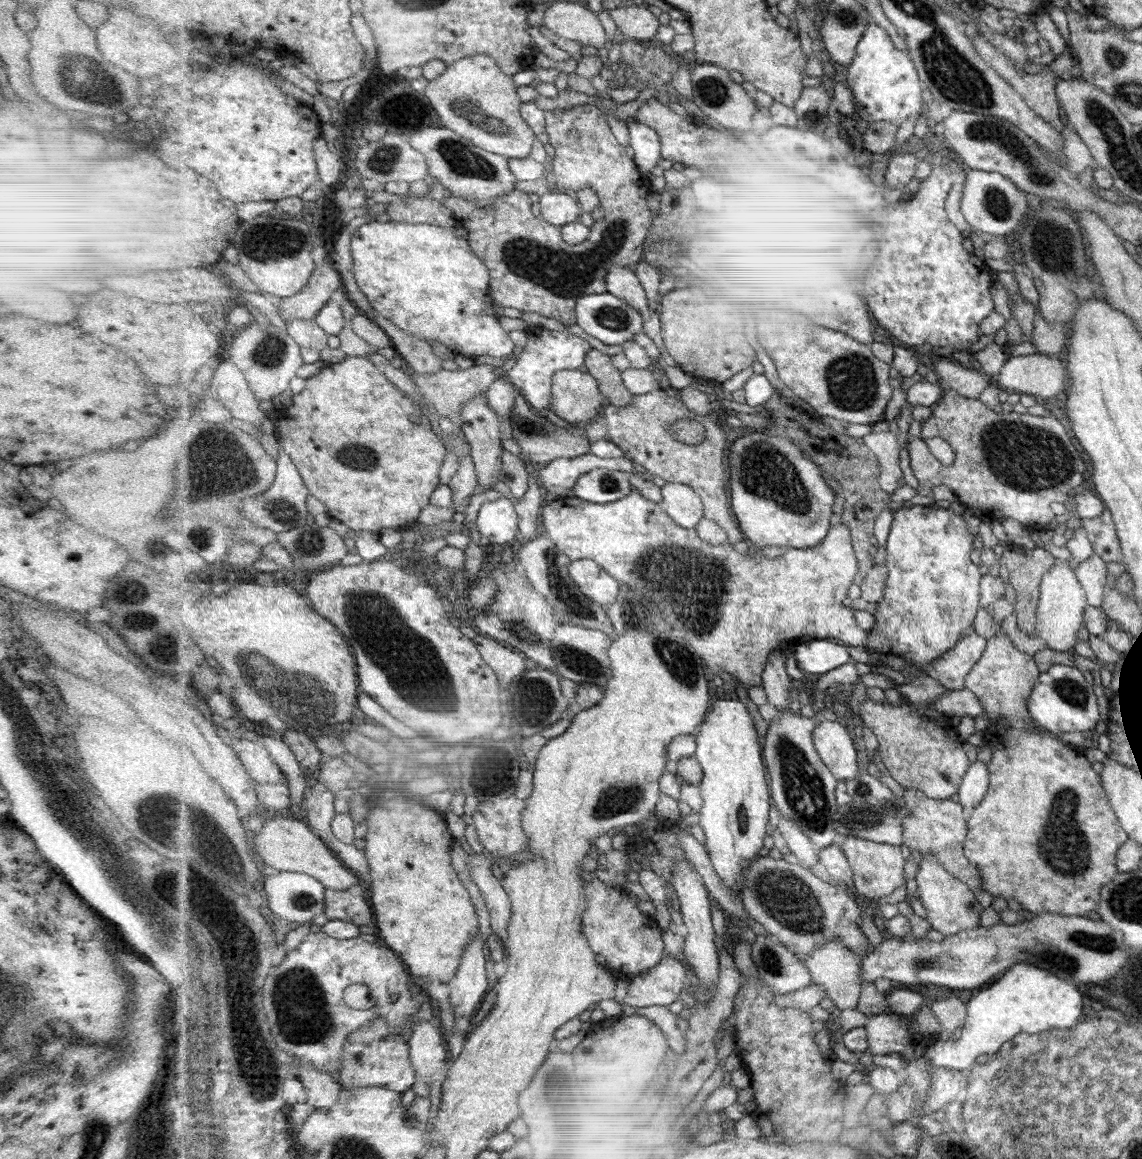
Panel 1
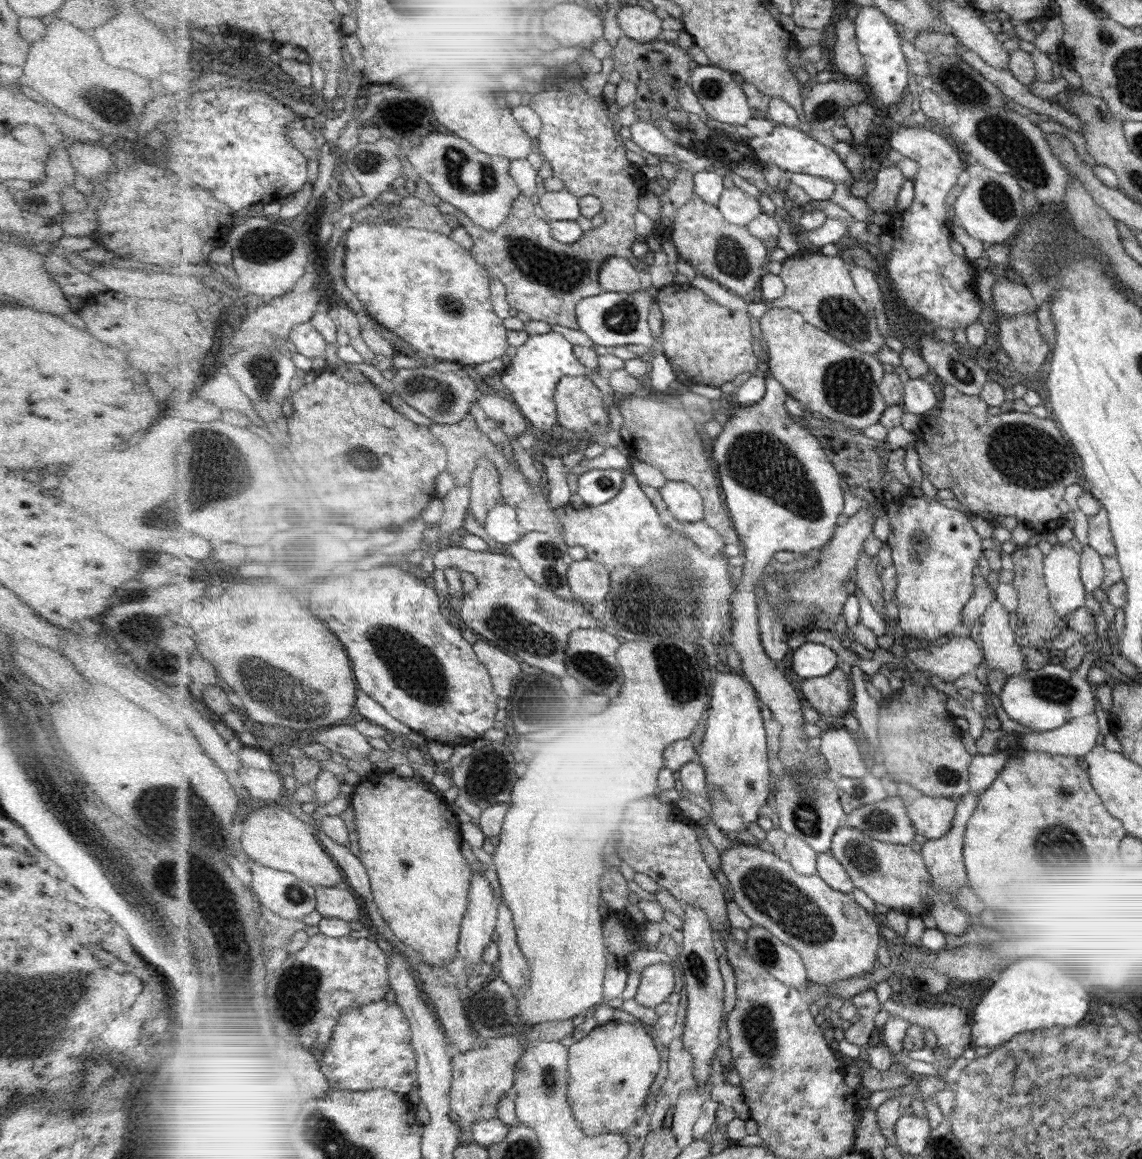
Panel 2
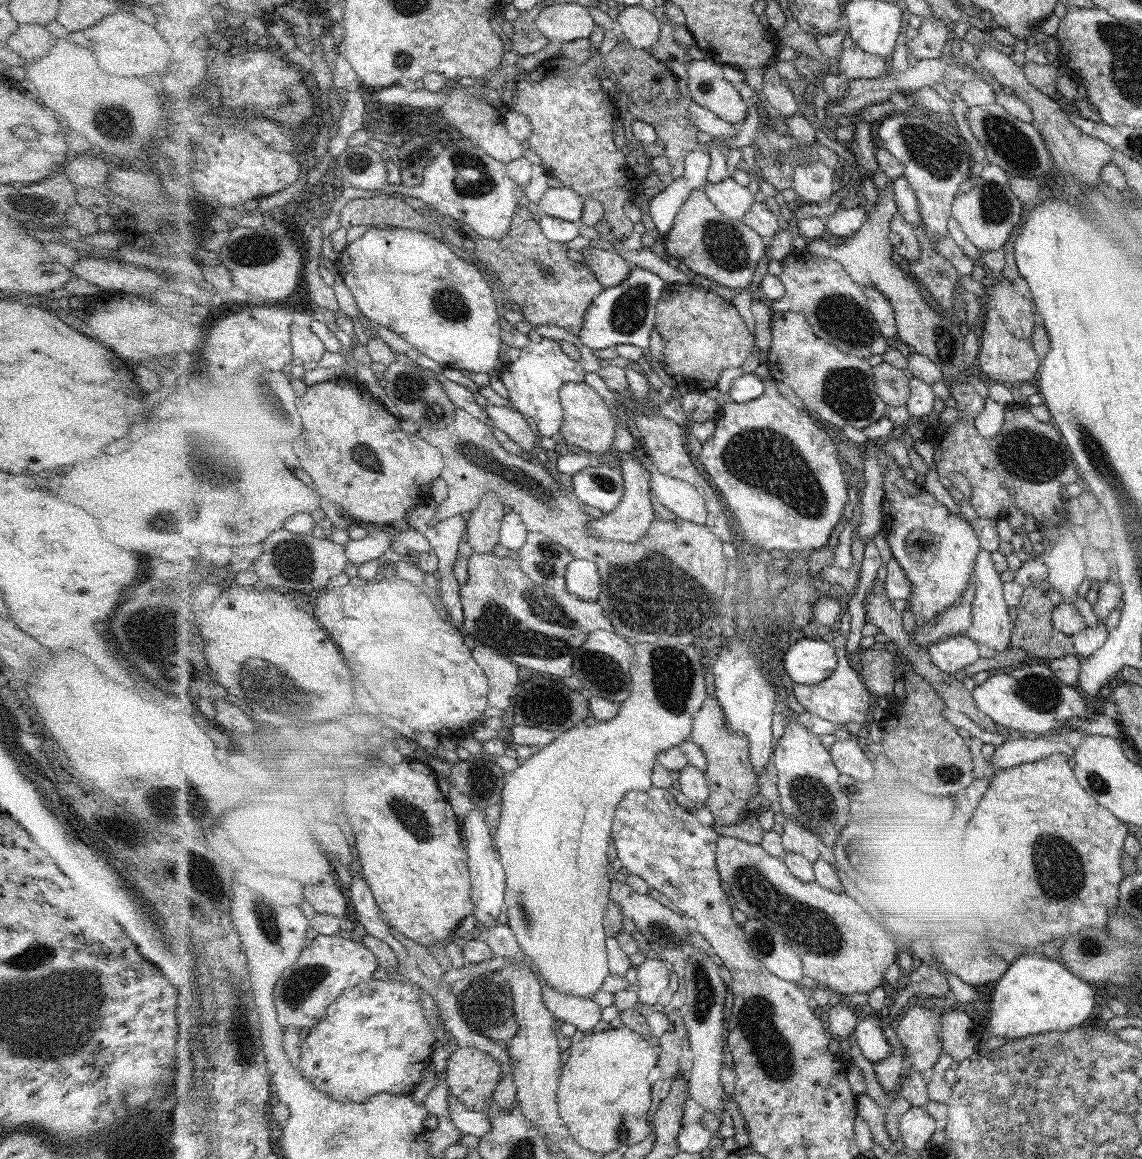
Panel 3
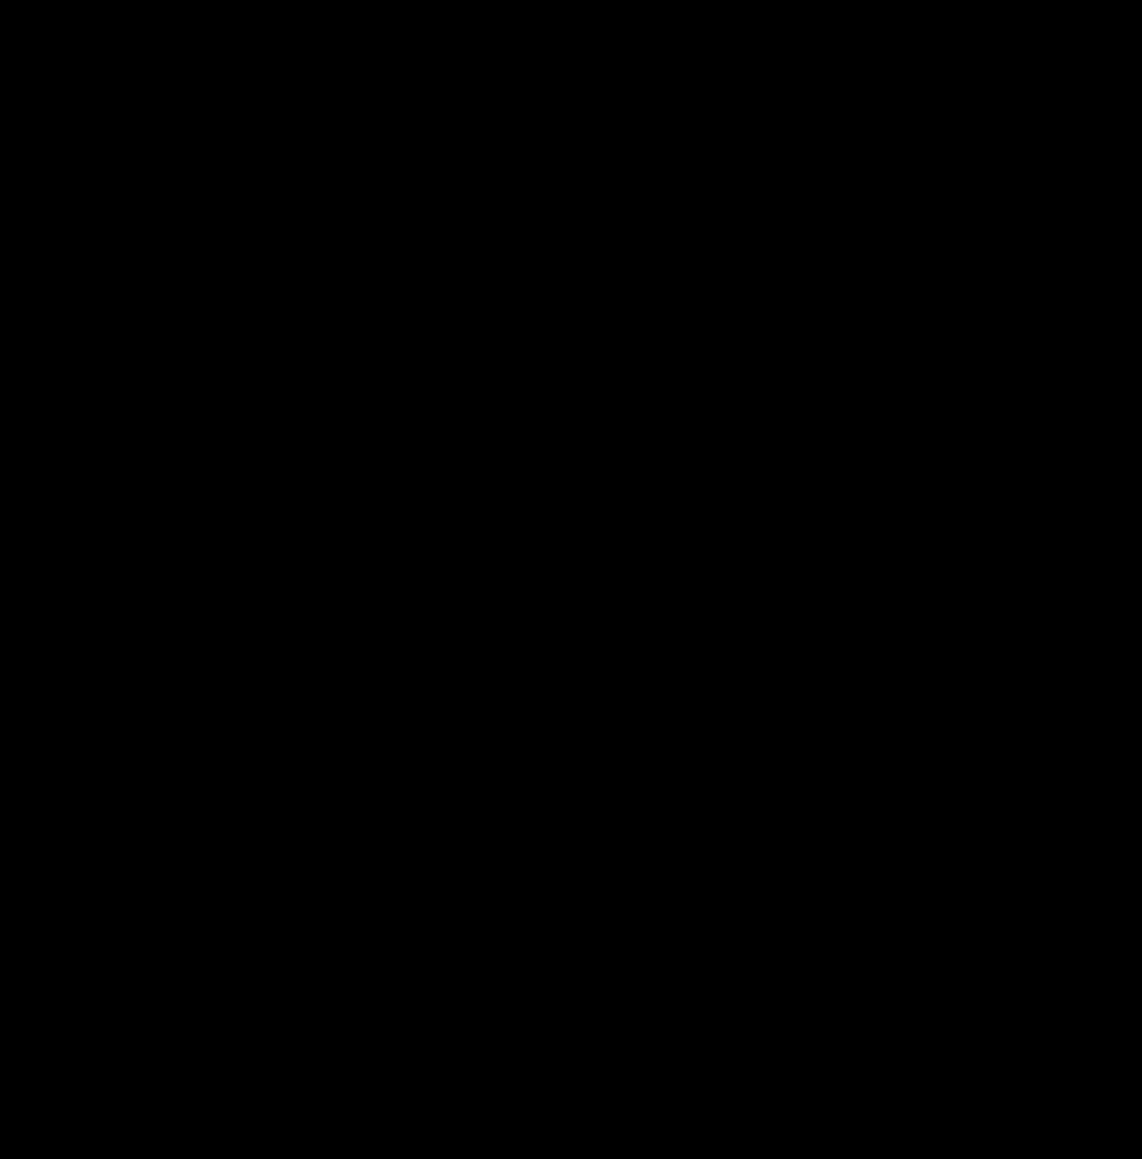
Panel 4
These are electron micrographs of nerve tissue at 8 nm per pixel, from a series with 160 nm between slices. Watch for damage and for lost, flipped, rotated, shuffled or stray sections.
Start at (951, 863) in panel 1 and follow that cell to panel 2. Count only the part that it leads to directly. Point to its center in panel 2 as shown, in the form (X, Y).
(933, 817)

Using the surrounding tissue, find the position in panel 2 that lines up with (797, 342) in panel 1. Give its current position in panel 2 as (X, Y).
(797, 342)

